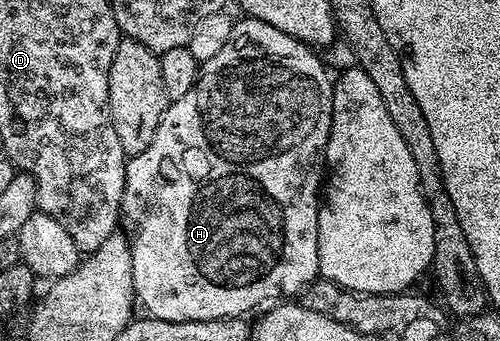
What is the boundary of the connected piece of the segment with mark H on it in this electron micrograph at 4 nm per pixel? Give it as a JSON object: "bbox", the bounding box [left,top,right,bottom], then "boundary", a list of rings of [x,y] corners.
{"bbox":[121,16,332,322],"boundary":[[[249,16],[241,20],[235,21],[232,36],[228,44],[220,48],[220,53],[212,56],[212,60],[201,63],[198,79],[196,84],[192,84],[192,89],[185,96],[180,96],[180,100],[167,105],[156,128],[156,136],[152,136],[152,144],[148,144],[144,152],[133,155],[126,164],[121,217],[125,225],[127,222],[134,226],[130,243],[134,296],[141,309],[143,306],[146,309],[143,311],[152,318],[169,322],[241,318],[249,315],[249,310],[254,310],[257,306],[265,307],[275,300],[290,300],[301,295],[319,277],[318,208],[320,191],[324,186],[326,145],[332,124],[332,74],[324,62],[322,67],[321,60],[314,55],[317,53],[305,42],[288,36],[288,32],[280,32],[280,28],[272,28],[272,24],[264,24],[264,20]]]}

